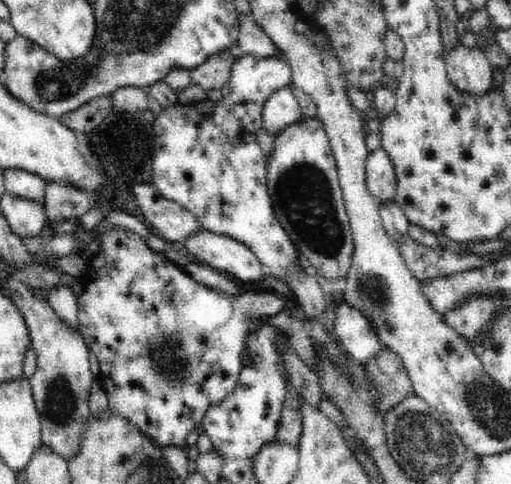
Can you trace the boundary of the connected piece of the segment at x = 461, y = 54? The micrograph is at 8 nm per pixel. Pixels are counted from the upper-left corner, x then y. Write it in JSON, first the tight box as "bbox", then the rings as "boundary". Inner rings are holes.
{"bbox":[445,44,494,98],"boundary":[[[458,44],[445,55],[449,80],[457,90],[477,98],[493,89],[494,67],[482,50]]]}

